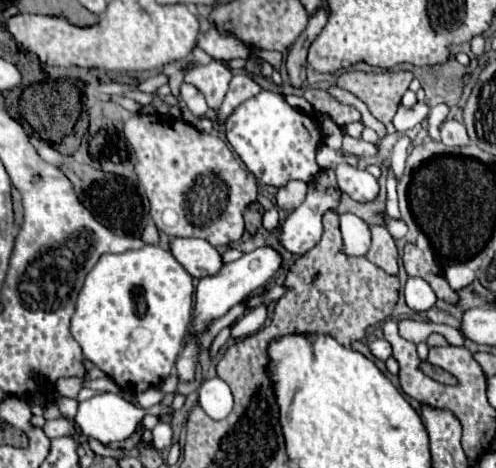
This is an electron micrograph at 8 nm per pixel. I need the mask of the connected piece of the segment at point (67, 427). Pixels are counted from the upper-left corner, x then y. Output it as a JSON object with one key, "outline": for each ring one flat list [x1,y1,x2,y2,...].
{"outline":[[52,419,52,421,46,421,44,429,42,429,50,439,56,439,56,437,62,437,66,435,68,431,72,433,72,423,68,423,66,419]]}

